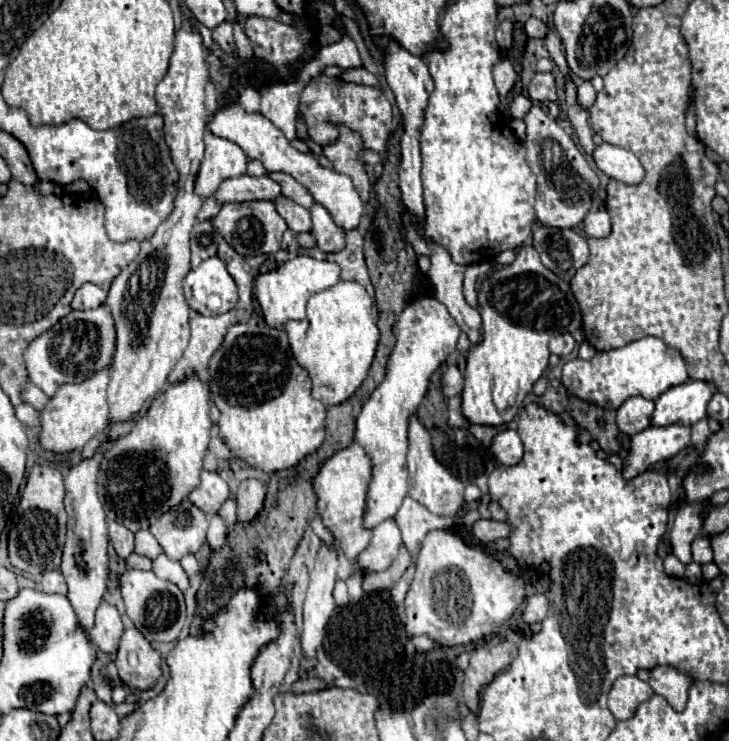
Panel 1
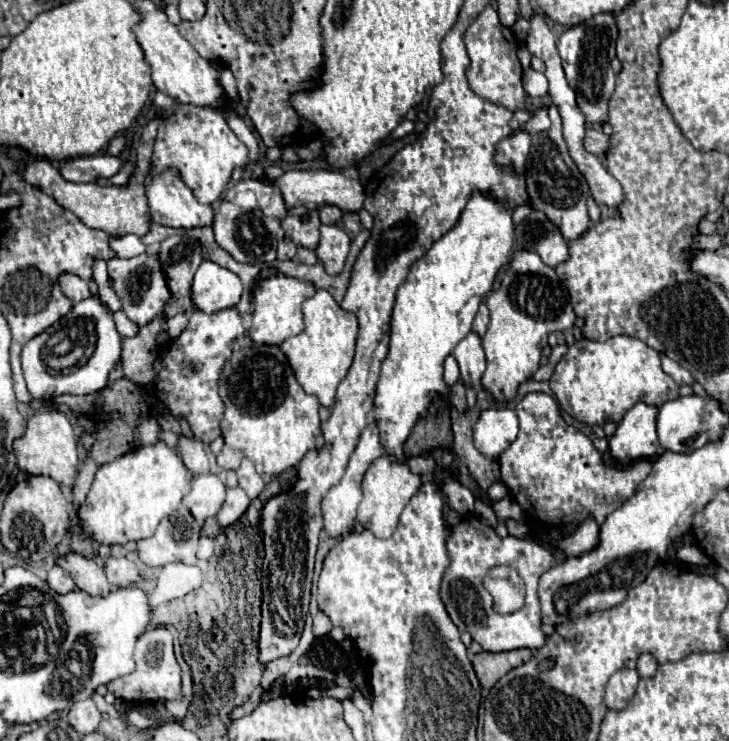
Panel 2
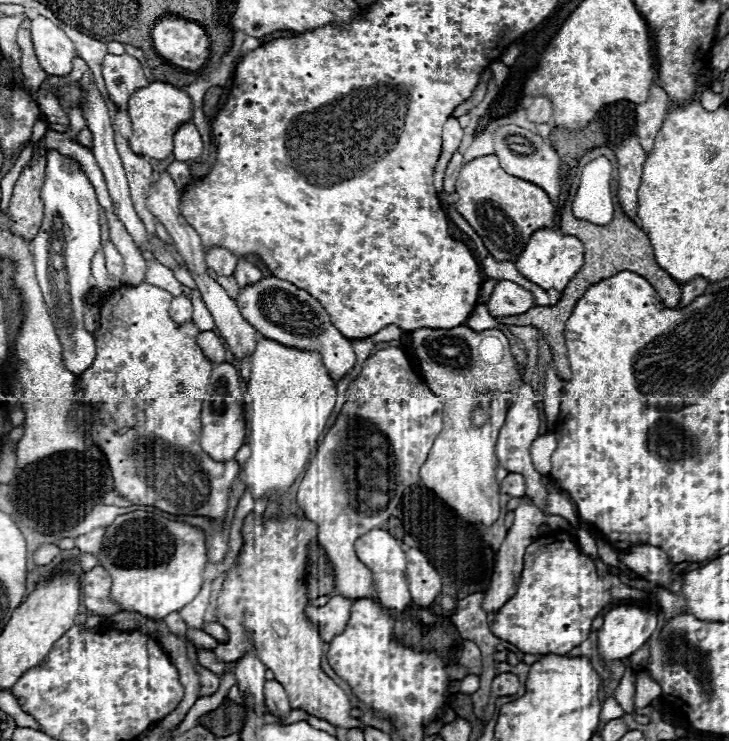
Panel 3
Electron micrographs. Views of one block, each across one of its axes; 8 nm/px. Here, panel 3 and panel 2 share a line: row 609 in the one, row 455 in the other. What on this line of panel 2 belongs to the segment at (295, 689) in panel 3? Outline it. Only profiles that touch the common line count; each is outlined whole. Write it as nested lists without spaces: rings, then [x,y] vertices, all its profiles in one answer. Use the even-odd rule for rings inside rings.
[[[252,344],[248,348],[236,348],[232,358],[224,364],[218,392],[224,402],[224,418],[220,422],[224,448],[218,454],[220,468],[236,470],[242,458],[250,458],[260,474],[264,472],[270,476],[278,476],[284,470],[296,466],[306,456],[306,452],[314,448],[314,440],[320,434],[320,418],[318,418],[320,402],[316,396],[310,396],[302,390],[280,346]]]

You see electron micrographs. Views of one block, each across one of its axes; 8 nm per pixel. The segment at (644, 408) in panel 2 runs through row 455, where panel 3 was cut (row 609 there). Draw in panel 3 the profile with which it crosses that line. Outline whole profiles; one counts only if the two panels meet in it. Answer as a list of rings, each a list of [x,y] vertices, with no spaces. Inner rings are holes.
[[[620,604],[604,616],[598,650],[604,660],[622,660],[644,646],[658,626],[658,614],[644,604]]]

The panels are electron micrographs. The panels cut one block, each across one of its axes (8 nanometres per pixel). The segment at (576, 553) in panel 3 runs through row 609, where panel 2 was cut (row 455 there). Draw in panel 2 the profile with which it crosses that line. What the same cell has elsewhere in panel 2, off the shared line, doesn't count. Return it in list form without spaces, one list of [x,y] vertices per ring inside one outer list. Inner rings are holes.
[[[526,394],[516,406],[516,416],[520,422],[520,434],[498,460],[502,480],[508,486],[510,496],[518,502],[518,506],[544,524],[582,524],[588,518],[596,520],[598,524],[604,524],[606,516],[612,510],[620,508],[652,470],[650,460],[634,460],[632,464],[618,464],[608,460],[592,446],[592,440],[586,434],[566,424],[566,420],[560,416],[556,400],[548,394]]]

